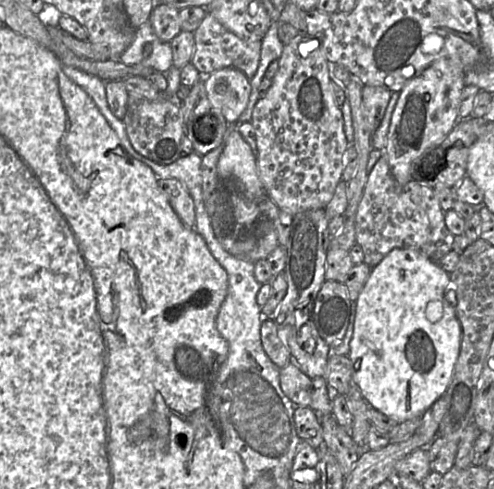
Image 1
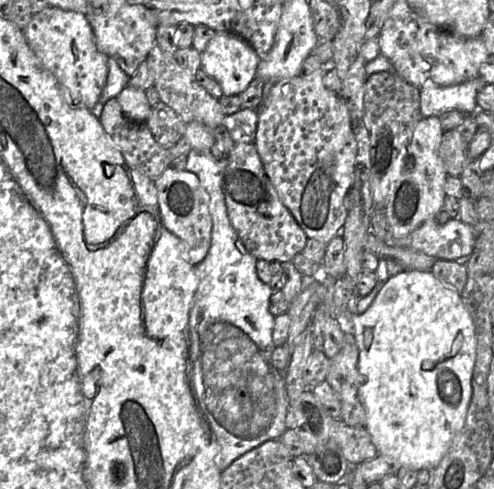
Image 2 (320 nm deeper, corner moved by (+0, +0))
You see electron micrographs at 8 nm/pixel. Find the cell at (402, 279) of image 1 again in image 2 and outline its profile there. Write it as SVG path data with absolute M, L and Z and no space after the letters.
M403 270L392 275L385 282L378 282L381 288L368 309L351 317L350 329L359 350L358 357L358 397L366 412L366 425L379 455L390 460L394 467L415 470L433 470L447 452L450 443L464 425L472 395L472 375L476 361L476 334L471 315L466 309L460 293L437 279L431 271Z

